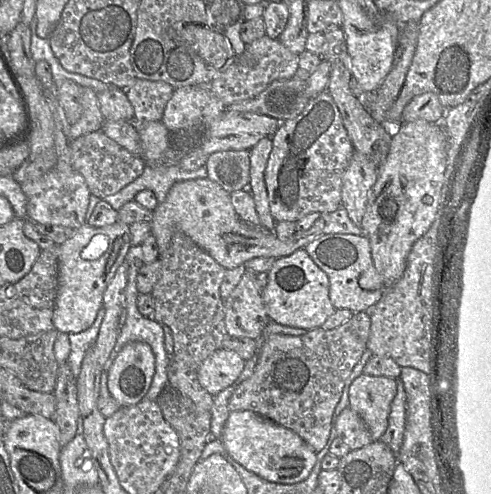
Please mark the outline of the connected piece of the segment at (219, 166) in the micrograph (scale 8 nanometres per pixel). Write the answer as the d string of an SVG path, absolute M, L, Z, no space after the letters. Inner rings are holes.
M225 150L210 154L205 163L207 178L228 193L241 190L250 181L249 150Z

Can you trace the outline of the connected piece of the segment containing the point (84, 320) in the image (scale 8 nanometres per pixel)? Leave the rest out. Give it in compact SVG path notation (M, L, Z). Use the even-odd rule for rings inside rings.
M117 221L104 227L93 227L84 223L74 235L58 246L58 283L52 316L54 328L64 333L79 333L88 329L103 307L103 293L118 267L124 263L131 246L129 225Z

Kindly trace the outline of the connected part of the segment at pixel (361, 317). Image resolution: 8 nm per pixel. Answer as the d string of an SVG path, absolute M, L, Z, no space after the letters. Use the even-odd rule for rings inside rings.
M354 312L352 317L341 324L340 326L325 330L322 327L314 328L308 330L305 334L300 336L291 336L284 334L272 334L264 342L260 355L255 366L253 374L246 380L244 380L233 392L229 403L228 408L230 412L232 411L253 411L254 413L280 425L293 432L295 432L299 437L301 437L313 450L315 453L318 453L324 448L328 440L330 429L331 429L331 420L337 403L340 400L345 380L349 377L353 367L360 360L364 351L367 349L367 342L370 334L370 325L371 319L369 312Z

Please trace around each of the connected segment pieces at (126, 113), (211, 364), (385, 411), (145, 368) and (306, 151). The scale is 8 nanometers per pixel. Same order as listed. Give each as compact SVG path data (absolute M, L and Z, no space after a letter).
M109 86L97 93L101 114L105 121L134 121L134 110L126 90Z
M220 348L208 356L198 368L199 382L206 391L215 396L237 380L245 362L235 351Z
M361 374L349 387L349 406L367 426L372 441L377 441L388 426L391 403L396 395L396 380Z
M143 341L127 343L108 371L107 386L121 405L135 405L146 395L155 373L155 356Z
M327 90L311 97L297 117L281 122L271 137L273 147L264 179L270 212L276 222L296 222L312 212L329 214L342 207L342 177L355 150Z

